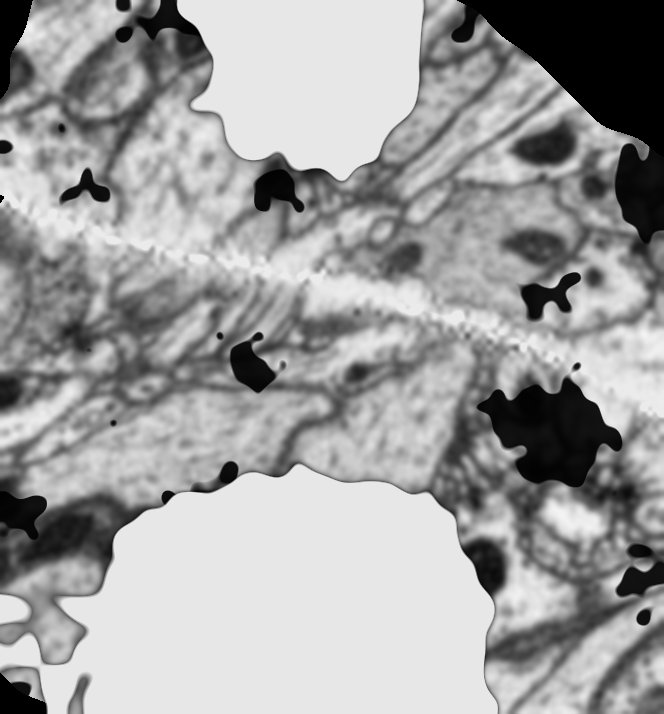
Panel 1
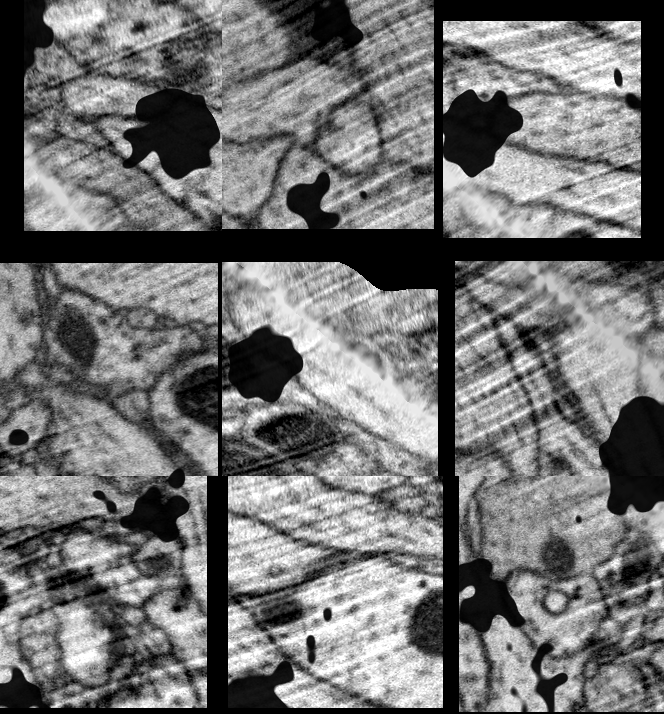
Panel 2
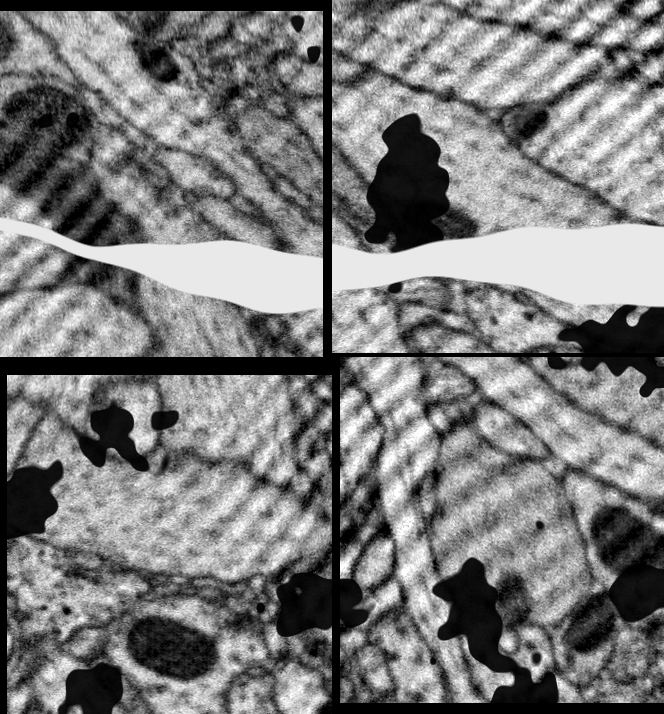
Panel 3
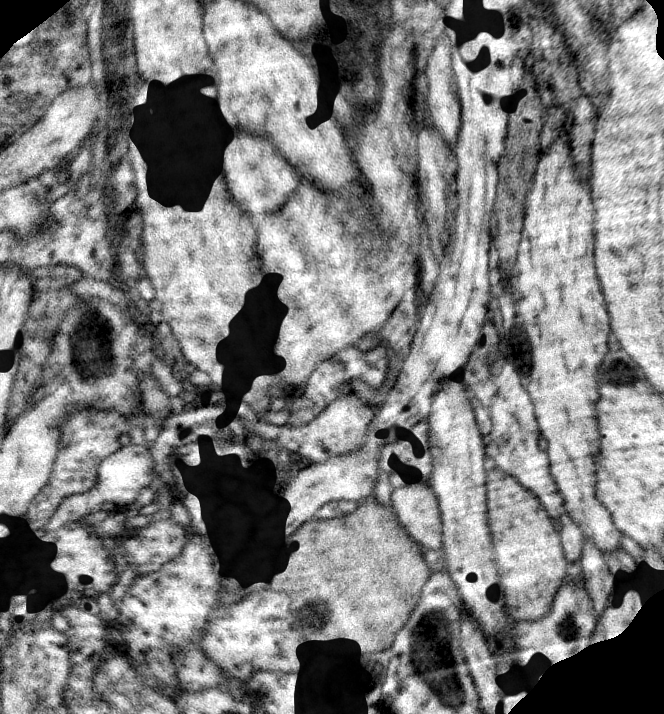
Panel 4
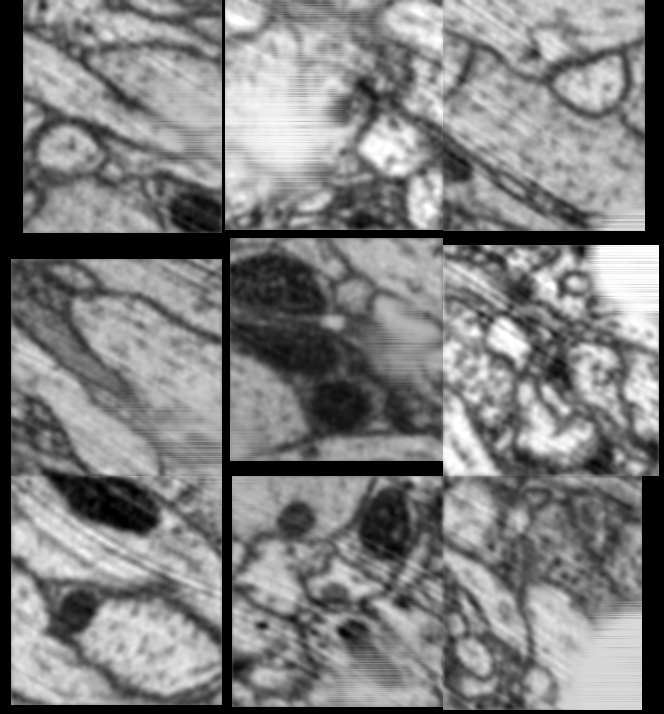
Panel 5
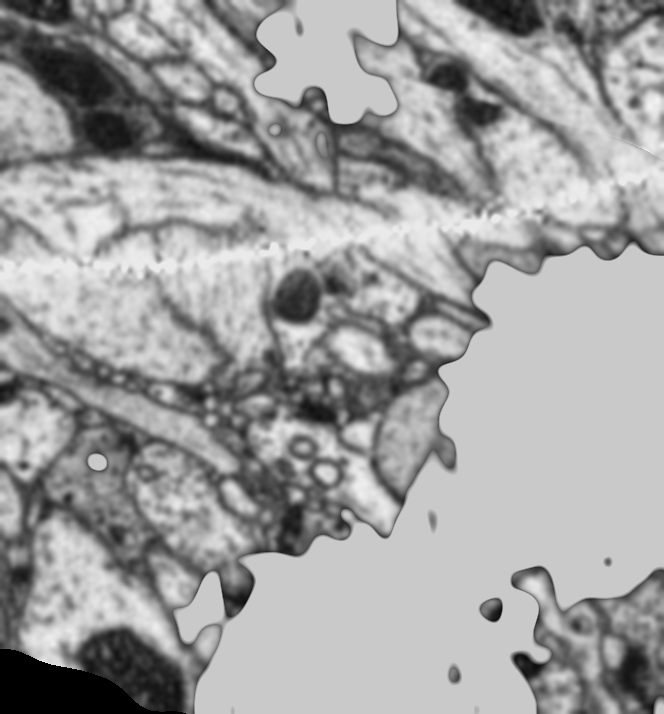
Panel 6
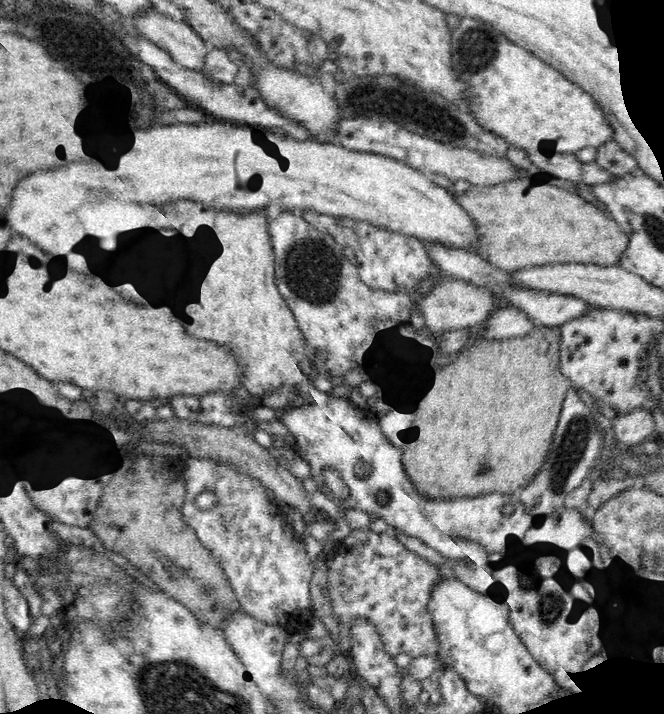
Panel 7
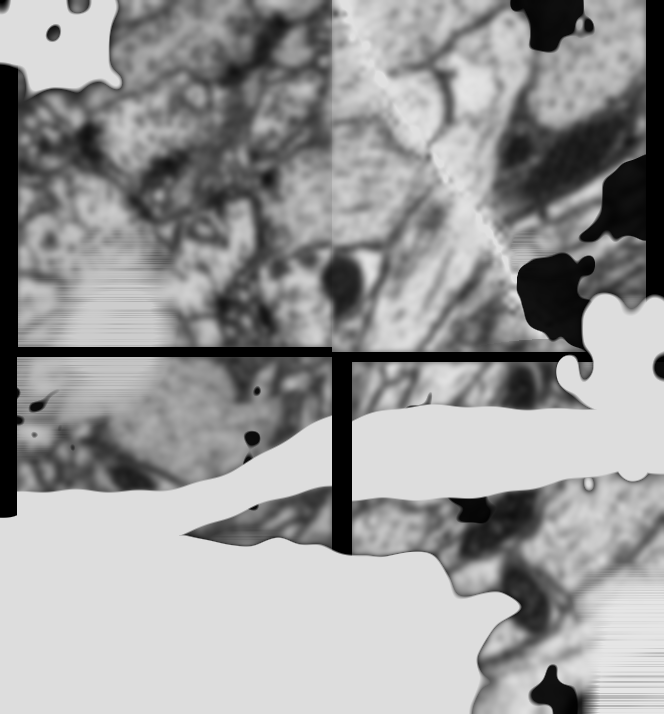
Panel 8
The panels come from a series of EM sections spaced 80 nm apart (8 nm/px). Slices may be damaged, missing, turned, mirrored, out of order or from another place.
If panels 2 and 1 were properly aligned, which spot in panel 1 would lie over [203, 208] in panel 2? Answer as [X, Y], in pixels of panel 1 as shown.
[235, 214]

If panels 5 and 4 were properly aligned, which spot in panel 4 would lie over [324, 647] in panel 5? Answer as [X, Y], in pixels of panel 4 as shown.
[195, 706]

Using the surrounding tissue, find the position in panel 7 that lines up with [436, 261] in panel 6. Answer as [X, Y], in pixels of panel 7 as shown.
[449, 217]

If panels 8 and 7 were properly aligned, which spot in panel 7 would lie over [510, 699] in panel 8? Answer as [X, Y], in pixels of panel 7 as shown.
[565, 39]

